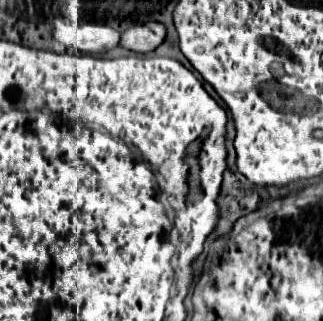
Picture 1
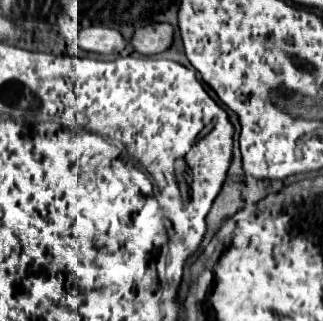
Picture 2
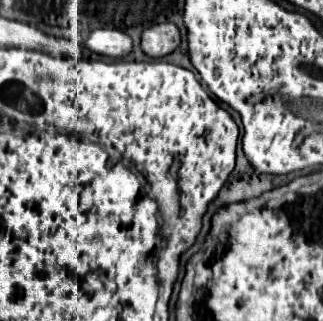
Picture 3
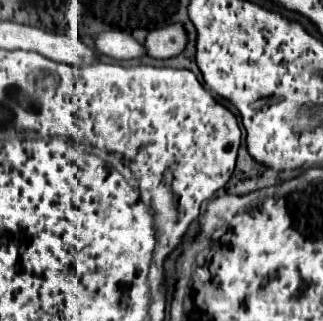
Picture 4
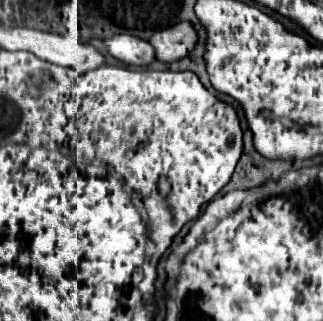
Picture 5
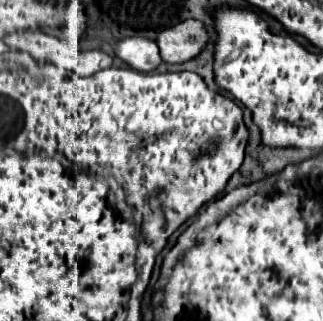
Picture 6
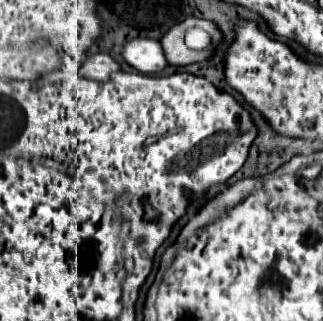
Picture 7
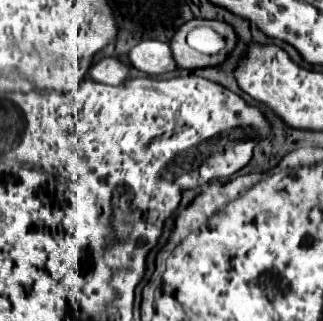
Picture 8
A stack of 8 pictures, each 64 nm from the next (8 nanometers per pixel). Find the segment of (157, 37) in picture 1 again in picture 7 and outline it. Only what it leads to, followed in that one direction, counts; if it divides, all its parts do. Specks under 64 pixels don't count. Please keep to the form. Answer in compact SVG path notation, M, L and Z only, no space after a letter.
M188 18L176 26L172 26L160 40L162 44L162 50L164 50L164 56L168 60L168 64L172 66L186 66L186 64L192 64L192 62L200 62L200 60L206 60L212 52L210 50L192 50L184 44L184 34L188 28L194 28L194 26L200 26L204 30L208 30L210 34L214 36L220 36L218 28L208 22L208 20L198 20L198 18Z

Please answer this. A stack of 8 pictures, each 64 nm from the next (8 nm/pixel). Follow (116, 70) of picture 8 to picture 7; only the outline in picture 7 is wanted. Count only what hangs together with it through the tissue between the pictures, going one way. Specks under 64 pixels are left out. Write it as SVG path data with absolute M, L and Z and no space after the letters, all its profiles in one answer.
M96 52L84 60L80 66L80 76L90 80L108 80L108 74L114 70L120 70L118 62L106 52Z

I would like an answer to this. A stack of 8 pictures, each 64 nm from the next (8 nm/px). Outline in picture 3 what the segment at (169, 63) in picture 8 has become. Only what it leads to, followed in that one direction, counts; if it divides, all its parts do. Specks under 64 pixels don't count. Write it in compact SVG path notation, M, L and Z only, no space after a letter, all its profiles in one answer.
M100 28L100 30L92 30L88 34L88 38L84 40L84 46L90 52L120 58L132 50L132 40L130 40L130 36L126 36L124 32L120 32L116 28Z

